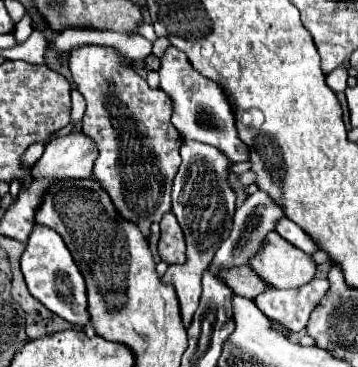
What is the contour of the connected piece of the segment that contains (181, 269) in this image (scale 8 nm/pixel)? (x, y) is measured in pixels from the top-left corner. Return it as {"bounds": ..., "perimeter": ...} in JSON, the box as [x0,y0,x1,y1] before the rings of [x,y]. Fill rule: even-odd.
{"bounds":[161,140,237,326],"perimeter":[[[187,140],[181,146],[181,158],[183,162],[173,182],[173,214],[177,216],[185,234],[187,260],[183,264],[171,264],[161,280],[175,286],[181,306],[181,320],[185,326],[189,326],[201,296],[201,274],[211,262],[215,248],[219,248],[223,240],[221,236],[231,230],[237,196],[229,184],[231,160],[227,160],[227,156],[223,156],[223,152],[219,152],[215,146]]]}

